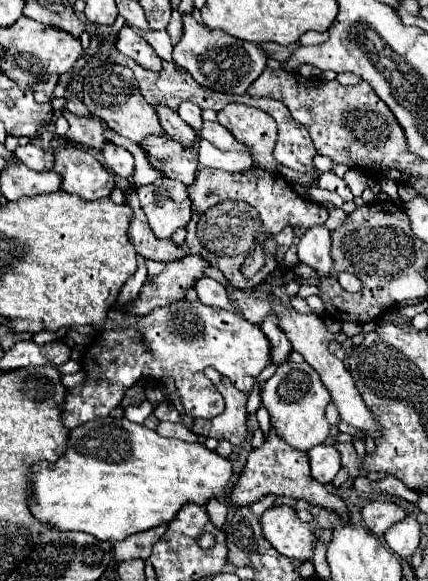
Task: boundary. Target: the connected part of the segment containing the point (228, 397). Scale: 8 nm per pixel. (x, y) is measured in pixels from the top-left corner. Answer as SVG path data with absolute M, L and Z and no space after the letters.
M207 367L204 370L204 373L211 379L215 387L224 397L225 410L222 415L214 417L212 421L208 421L208 419L194 419L194 423L192 423L192 431L194 431L196 435L206 435L206 437L214 437L214 439L226 439L226 441L230 441L232 445L236 445L236 447L238 447L238 445L242 445L242 443L246 441L246 437L248 437L248 425L246 425L246 423L248 423L246 397L244 397L240 391L236 391L236 389L232 387L230 380L222 376L214 368Z

